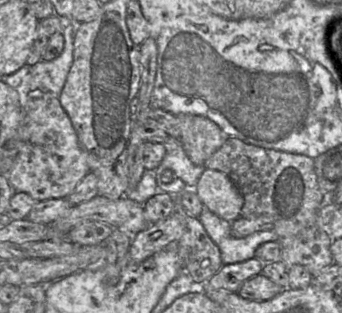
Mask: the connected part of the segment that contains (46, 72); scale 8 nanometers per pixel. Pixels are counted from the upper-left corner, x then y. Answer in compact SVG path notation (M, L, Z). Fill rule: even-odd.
M67 18L63 20L64 49L62 53L51 61L41 60L31 65L29 73L23 79L23 83L16 89L28 90L40 89L59 95L66 82L67 75L73 62L74 36L76 24Z

